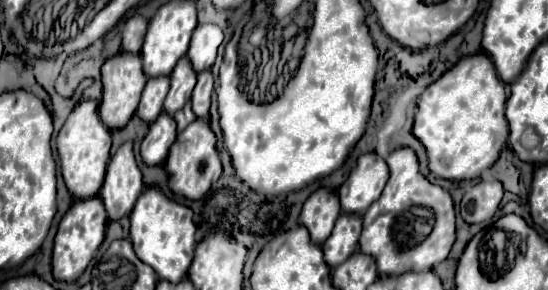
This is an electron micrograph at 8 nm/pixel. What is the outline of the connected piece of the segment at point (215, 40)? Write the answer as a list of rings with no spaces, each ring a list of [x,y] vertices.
[[[203,23],[195,27],[195,33],[191,37],[191,45],[187,51],[189,61],[193,63],[193,69],[199,73],[199,69],[209,69],[217,57],[217,47],[223,41],[223,31],[215,23]]]

